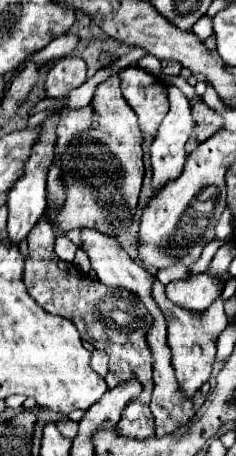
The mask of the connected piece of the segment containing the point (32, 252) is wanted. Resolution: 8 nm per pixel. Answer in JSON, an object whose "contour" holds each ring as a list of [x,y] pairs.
{"contour":[[[44,218],[32,228],[28,234],[28,256],[24,266],[24,284],[30,292],[30,296],[50,314],[68,316],[72,324],[78,328],[82,340],[90,342],[98,350],[104,350],[110,358],[106,382],[110,388],[118,386],[120,382],[138,376],[138,380],[144,386],[144,392],[140,398],[132,400],[122,410],[122,418],[118,422],[120,432],[130,438],[152,438],[154,418],[150,412],[150,392],[152,392],[152,358],[150,350],[144,342],[144,326],[148,326],[148,314],[144,314],[144,308],[140,302],[136,302],[136,296],[126,290],[108,288],[102,282],[92,280],[88,274],[80,272],[78,268],[68,268],[68,262],[60,260],[54,254],[54,240],[56,230],[46,222]]]}

